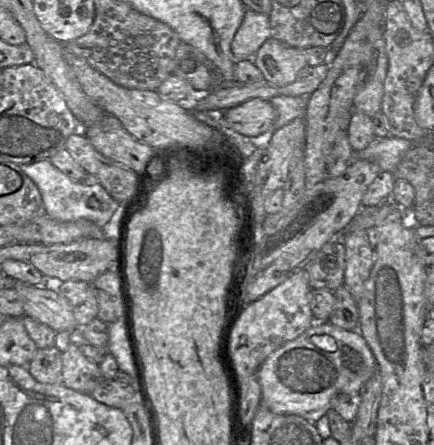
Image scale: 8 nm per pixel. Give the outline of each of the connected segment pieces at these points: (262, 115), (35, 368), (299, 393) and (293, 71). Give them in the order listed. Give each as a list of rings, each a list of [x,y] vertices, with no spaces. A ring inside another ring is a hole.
[[[249,99],[221,112],[228,127],[244,136],[257,137],[273,131],[276,111],[269,100]]]
[[[55,346],[37,349],[26,367],[33,378],[40,383],[63,384],[62,354]]]
[[[315,322],[313,325],[305,331],[303,334],[295,338],[294,340],[288,341],[281,345],[278,349],[273,351],[262,363],[262,365],[256,371],[257,378],[261,386],[261,404],[268,408],[271,412],[275,414],[295,414],[302,416],[303,418],[316,423],[322,416],[326,415],[331,409],[331,399],[334,395],[340,392],[346,392],[349,394],[360,394],[362,388],[367,383],[367,381],[378,371],[378,364],[375,360],[372,350],[367,344],[366,340],[358,330],[344,330],[330,322]]]
[[[270,37],[255,53],[253,63],[267,82],[278,86],[286,85],[293,82],[300,71],[308,66],[301,49]]]

